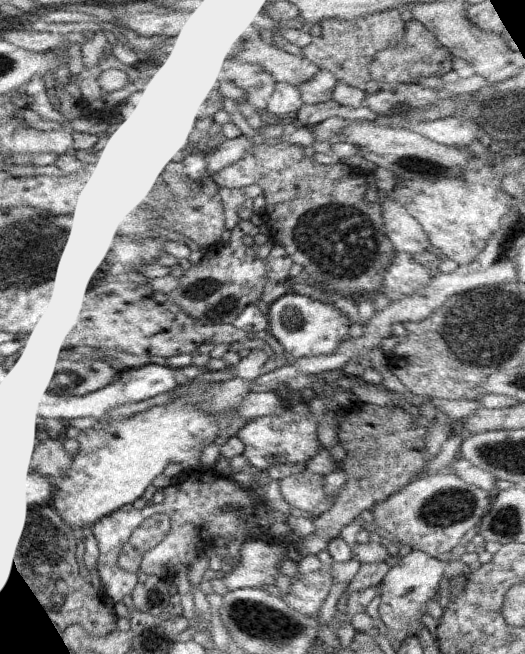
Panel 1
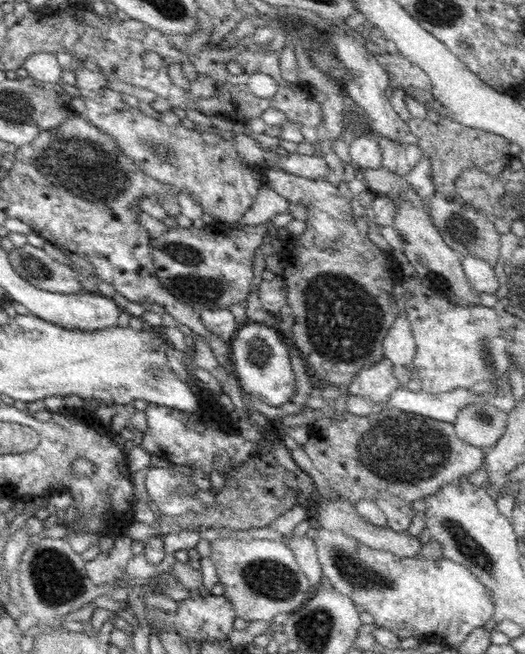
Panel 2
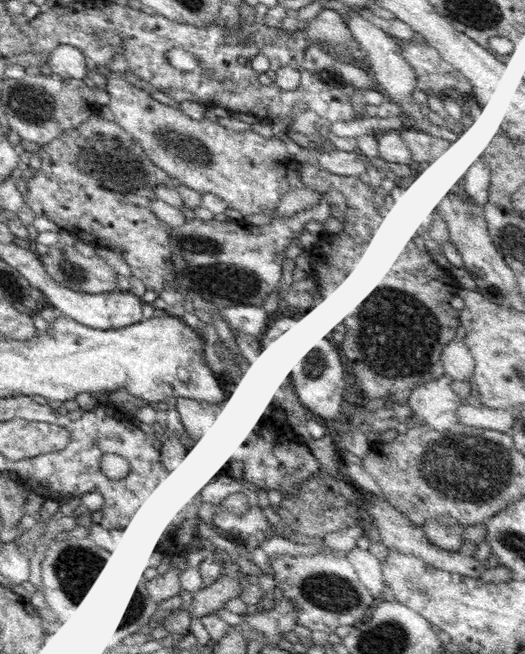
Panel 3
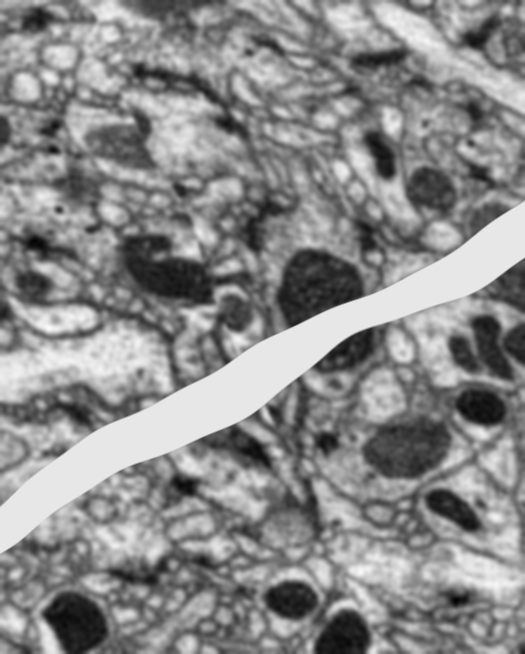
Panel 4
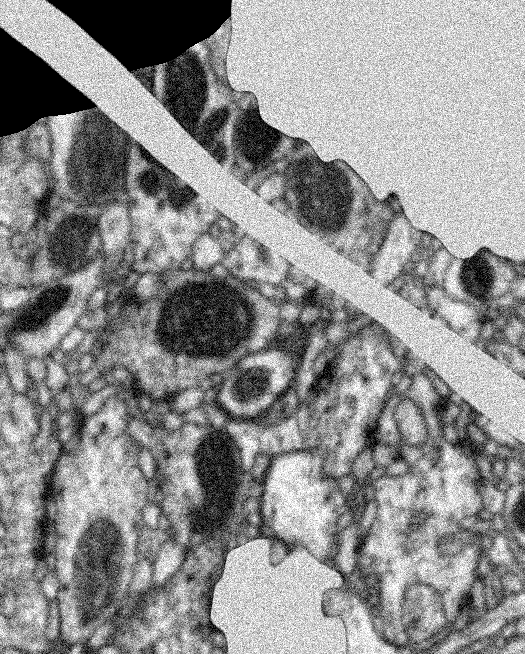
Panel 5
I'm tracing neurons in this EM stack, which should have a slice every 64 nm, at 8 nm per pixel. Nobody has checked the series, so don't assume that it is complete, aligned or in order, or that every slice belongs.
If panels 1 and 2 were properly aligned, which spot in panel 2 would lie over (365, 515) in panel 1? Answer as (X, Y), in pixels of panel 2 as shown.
(197, 536)

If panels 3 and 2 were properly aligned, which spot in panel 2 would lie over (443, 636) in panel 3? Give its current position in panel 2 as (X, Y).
(372, 615)

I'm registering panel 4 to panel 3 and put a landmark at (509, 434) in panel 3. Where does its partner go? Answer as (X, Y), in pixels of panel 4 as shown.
(449, 411)

